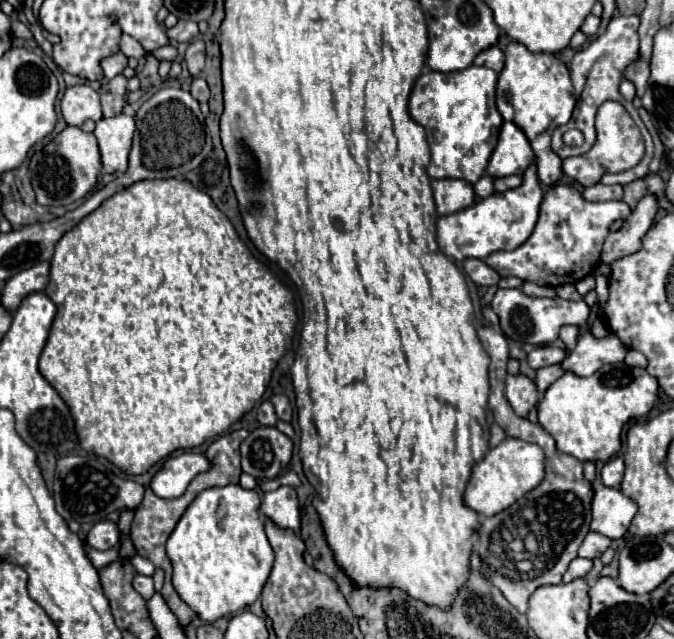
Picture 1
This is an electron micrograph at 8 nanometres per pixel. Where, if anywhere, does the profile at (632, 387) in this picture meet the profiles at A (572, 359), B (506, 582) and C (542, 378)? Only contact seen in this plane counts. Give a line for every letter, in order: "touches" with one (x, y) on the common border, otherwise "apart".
A: touches (593, 372)
B: touches (556, 445)
C: touches (552, 383)

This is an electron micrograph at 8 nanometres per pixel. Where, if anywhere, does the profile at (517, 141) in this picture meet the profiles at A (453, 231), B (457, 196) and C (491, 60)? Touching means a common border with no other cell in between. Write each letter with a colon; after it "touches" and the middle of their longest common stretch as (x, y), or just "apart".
A: touches (526, 167)
B: apart
C: apart

